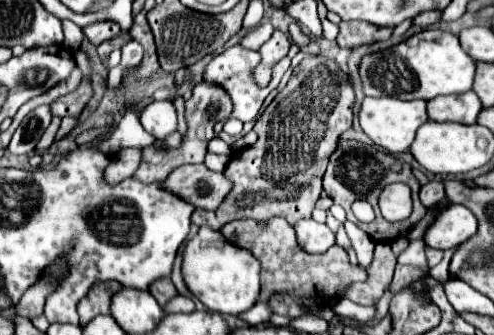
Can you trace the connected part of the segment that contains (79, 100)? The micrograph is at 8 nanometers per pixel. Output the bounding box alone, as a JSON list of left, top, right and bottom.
[51,77,93,117]

